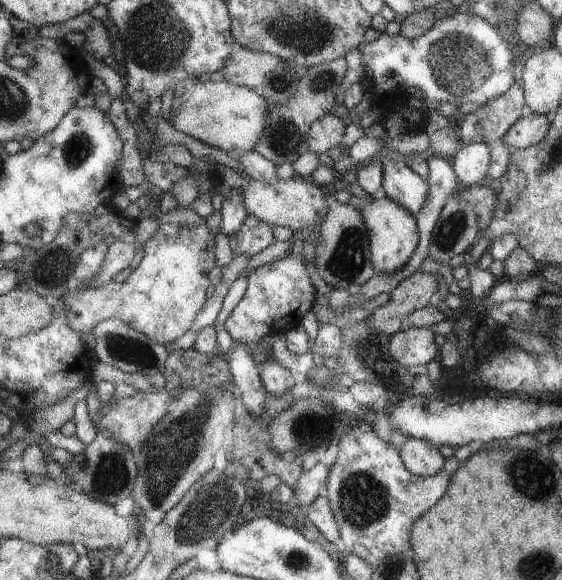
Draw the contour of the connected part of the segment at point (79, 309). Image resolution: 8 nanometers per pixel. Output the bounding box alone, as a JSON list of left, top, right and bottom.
[64,205,216,346]

